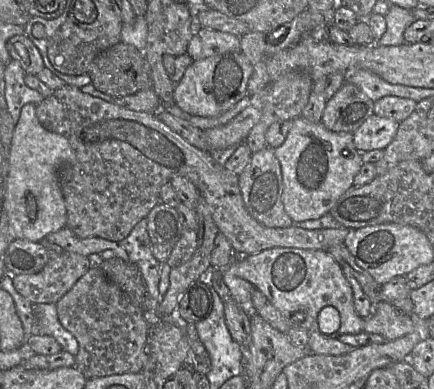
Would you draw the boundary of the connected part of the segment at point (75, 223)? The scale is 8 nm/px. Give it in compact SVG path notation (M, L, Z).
M66 84L54 90L51 96L37 105L36 116L48 131L64 136L75 151L75 162L61 166L58 169L58 179L67 210L66 227L78 238L98 237L115 242L123 240L138 222L147 217L153 207L161 203L161 187L176 176L187 178L199 190L212 213L218 231L228 239L234 252L241 257L277 247L327 252L333 246L344 244L350 230L354 230L306 230L294 226L272 228L262 225L245 208L238 176L218 164L209 151L202 151L191 145L163 123L157 114L129 110Z

